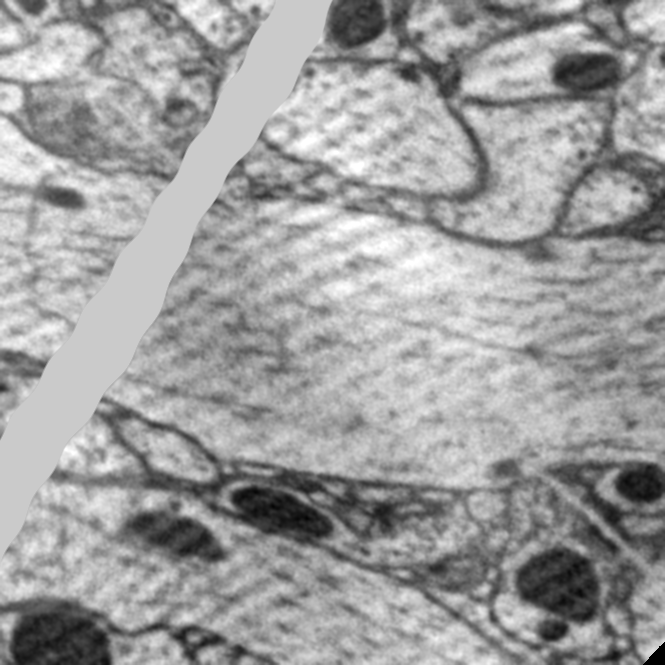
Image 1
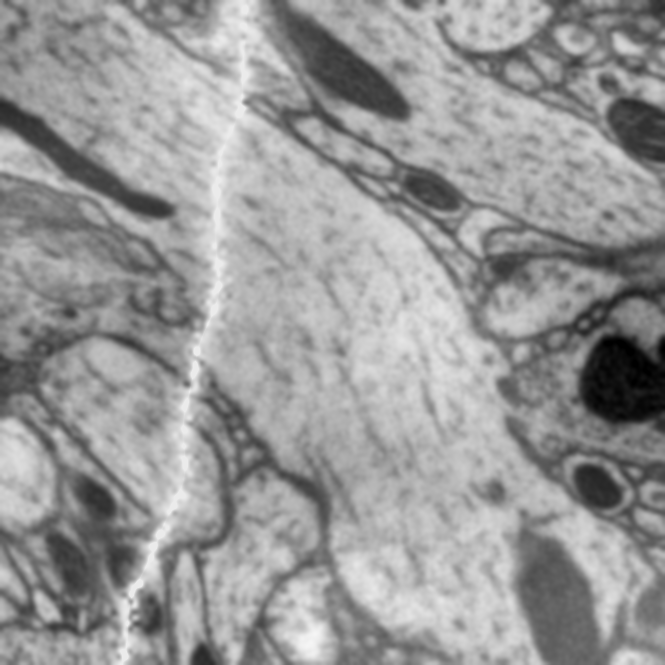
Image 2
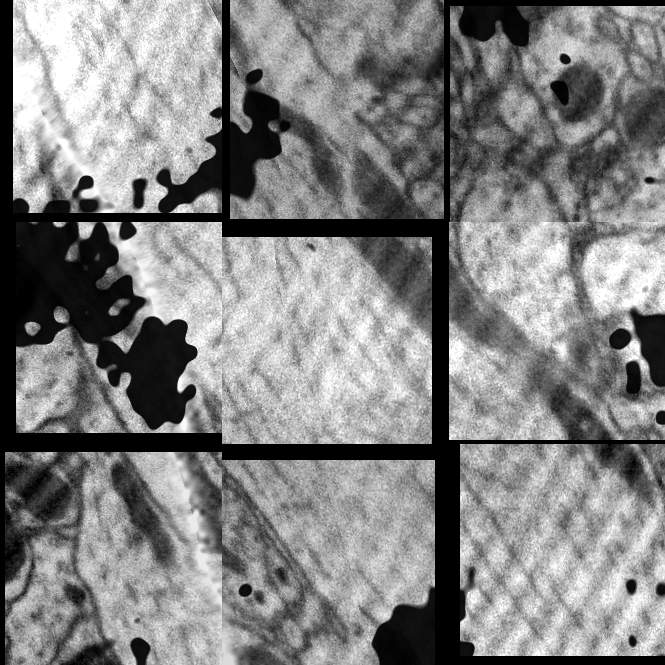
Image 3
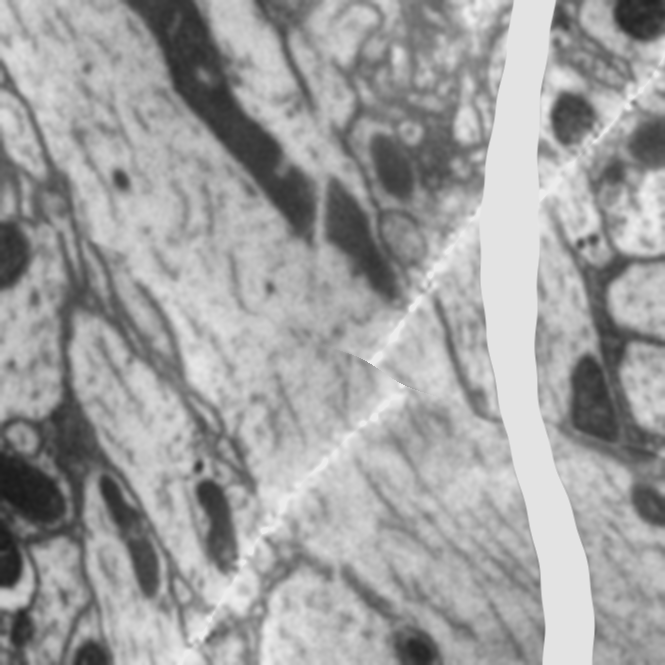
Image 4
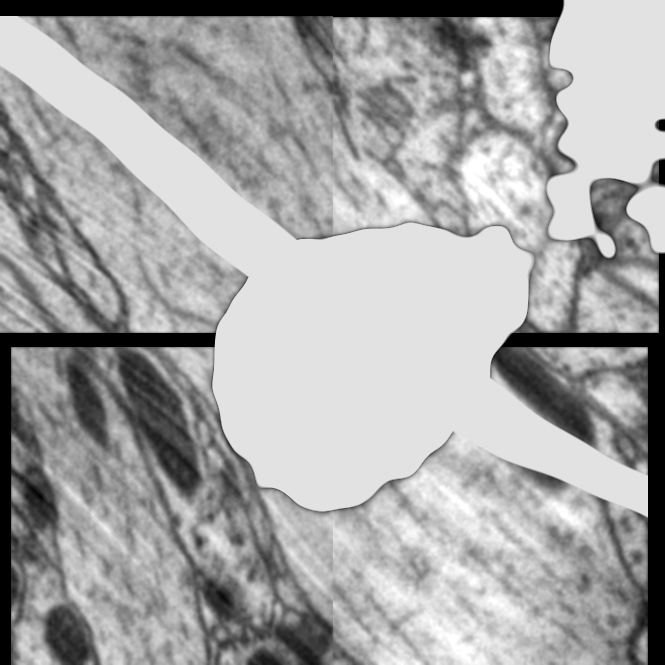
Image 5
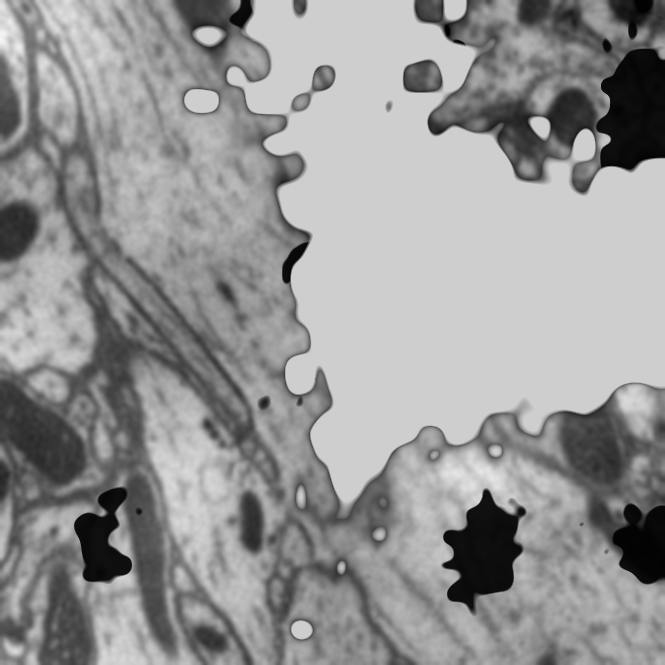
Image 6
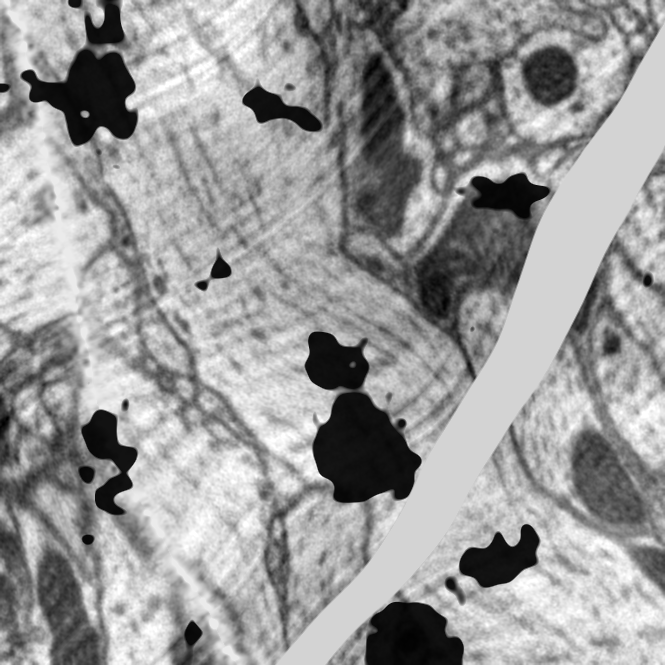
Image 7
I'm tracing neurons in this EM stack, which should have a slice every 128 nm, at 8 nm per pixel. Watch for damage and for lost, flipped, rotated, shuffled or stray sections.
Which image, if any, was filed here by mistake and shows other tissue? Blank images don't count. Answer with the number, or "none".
none

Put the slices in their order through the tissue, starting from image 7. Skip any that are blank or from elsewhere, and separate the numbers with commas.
7, 6, 4, 3, 5, 1, 2

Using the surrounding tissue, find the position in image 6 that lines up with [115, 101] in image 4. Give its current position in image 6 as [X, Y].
[154, 94]

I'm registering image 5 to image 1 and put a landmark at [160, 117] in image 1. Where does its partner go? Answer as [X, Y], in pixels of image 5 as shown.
[374, 84]

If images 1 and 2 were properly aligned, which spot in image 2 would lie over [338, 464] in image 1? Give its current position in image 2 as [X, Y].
[429, 262]

